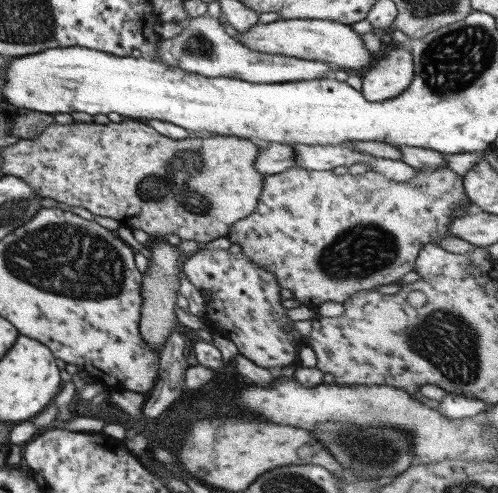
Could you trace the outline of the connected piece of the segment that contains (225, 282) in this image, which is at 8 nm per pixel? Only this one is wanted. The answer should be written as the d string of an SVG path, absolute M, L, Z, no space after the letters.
M202 249L189 259L185 260L182 270L186 278L198 288L206 301L204 318L214 331L224 338L229 338L236 344L238 352L246 356L248 360L258 364L262 368L271 369L275 372L292 364L299 354L300 340L287 329L293 326L293 322L286 315L286 307L282 304L280 296L281 286L278 284L276 275L272 271L259 267L244 253L232 253L228 250Z

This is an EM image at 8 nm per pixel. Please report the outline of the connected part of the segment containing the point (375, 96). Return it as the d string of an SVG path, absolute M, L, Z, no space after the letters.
M398 44L386 46L384 54L380 54L361 74L362 94L369 102L394 99L410 86L414 73L410 51Z

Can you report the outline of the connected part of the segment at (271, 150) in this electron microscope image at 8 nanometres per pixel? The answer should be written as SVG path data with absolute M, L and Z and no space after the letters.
M268 143L268 147L259 150L254 168L266 177L295 168L296 160L297 152L293 146Z

